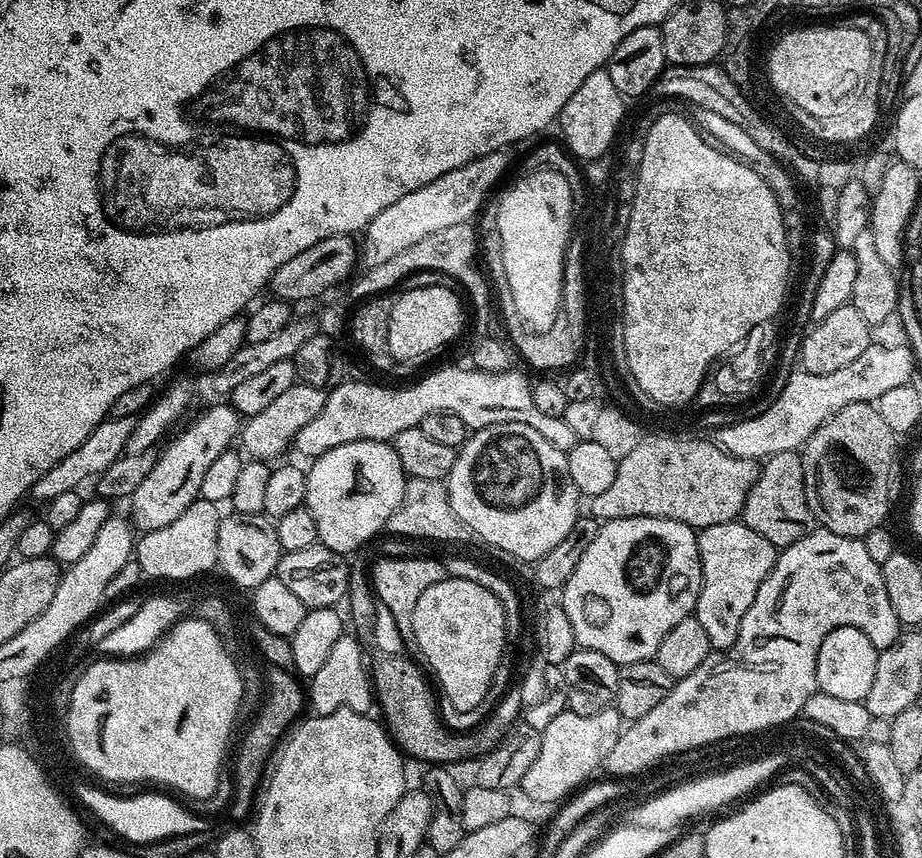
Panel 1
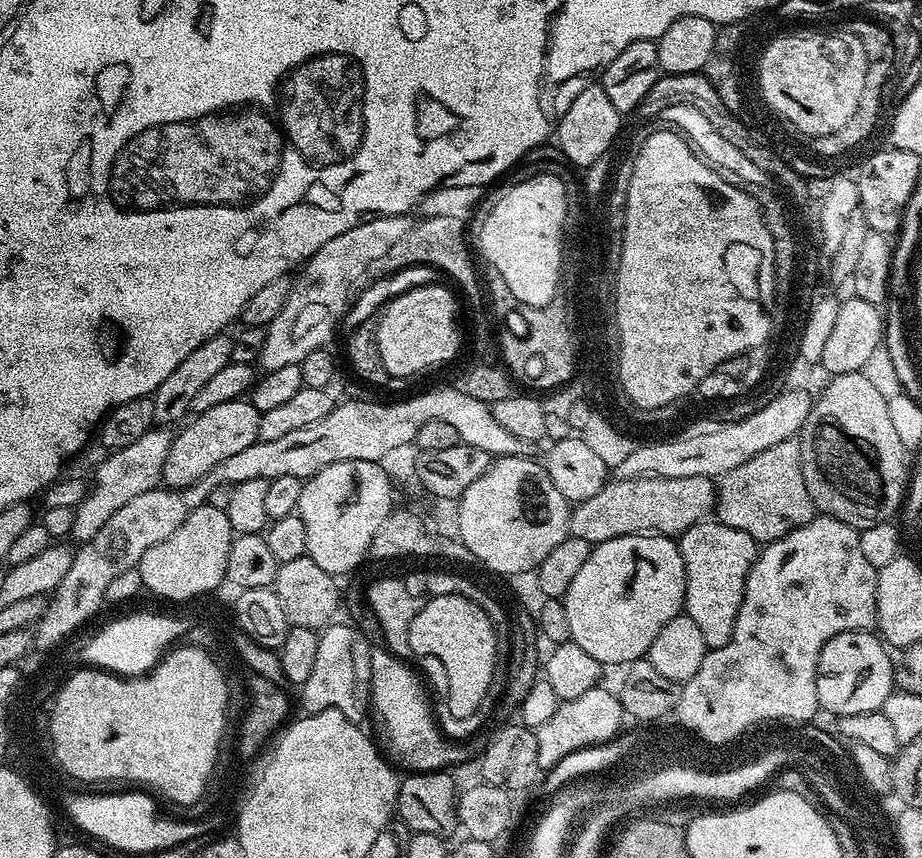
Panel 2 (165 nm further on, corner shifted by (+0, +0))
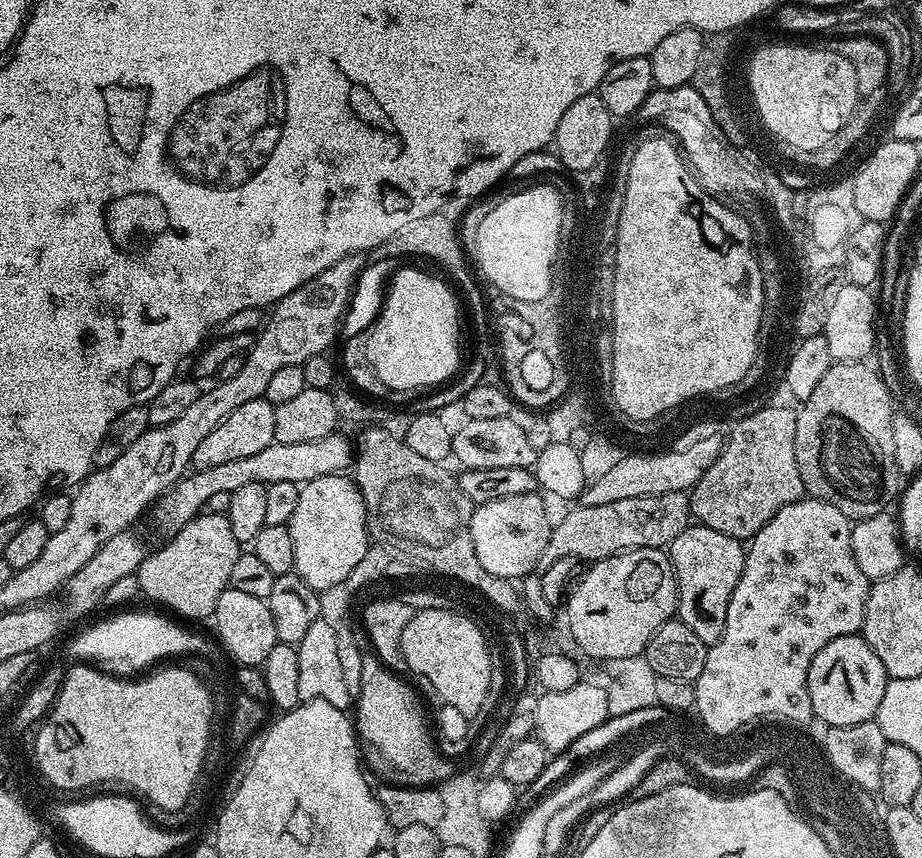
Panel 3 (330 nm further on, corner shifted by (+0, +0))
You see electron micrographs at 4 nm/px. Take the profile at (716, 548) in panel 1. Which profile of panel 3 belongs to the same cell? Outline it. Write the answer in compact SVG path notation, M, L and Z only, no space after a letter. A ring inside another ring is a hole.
M696 522L684 528L666 551L672 560L672 572L676 575L678 619L690 626L704 644L716 644L718 638L722 638L722 630L726 630L730 594L734 594L738 578L742 578L745 545L730 538L730 534L721 534L719 530L710 530L705 524Z

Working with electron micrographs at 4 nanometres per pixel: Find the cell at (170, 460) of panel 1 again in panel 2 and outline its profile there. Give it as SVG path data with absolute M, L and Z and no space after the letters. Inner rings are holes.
M248 398L218 402L218 406L210 406L210 410L195 413L183 425L185 428L173 435L170 454L166 454L164 463L163 483L169 488L190 486L198 482L198 478L210 474L210 470L214 470L222 458L230 458L246 450L246 446L255 444L258 440L260 414Z

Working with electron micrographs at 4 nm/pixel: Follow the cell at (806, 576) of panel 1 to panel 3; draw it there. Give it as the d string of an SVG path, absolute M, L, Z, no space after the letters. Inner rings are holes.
M805 498L790 506L782 506L782 510L778 510L778 514L774 514L774 518L770 518L770 522L766 522L766 526L762 526L762 530L758 530L758 534L752 537L744 554L742 578L738 578L738 586L734 586L734 594L730 594L730 606L726 610L726 630L722 630L722 638L718 638L718 642L709 647L706 654L706 666L702 666L702 674L698 674L698 678L694 681L694 687L699 692L706 692L704 694L706 696L705 720L712 728L718 732L726 732L729 728L740 724L740 720L756 715L757 712L799 715L801 712L811 711L808 671L814 654L818 654L818 650L822 650L822 646L826 646L826 642L834 642L834 638L857 635L864 627L870 581L866 578L866 574L862 574L858 562L854 562L852 526L853 521L849 520L846 514L842 514L842 510L830 506L825 500Z

